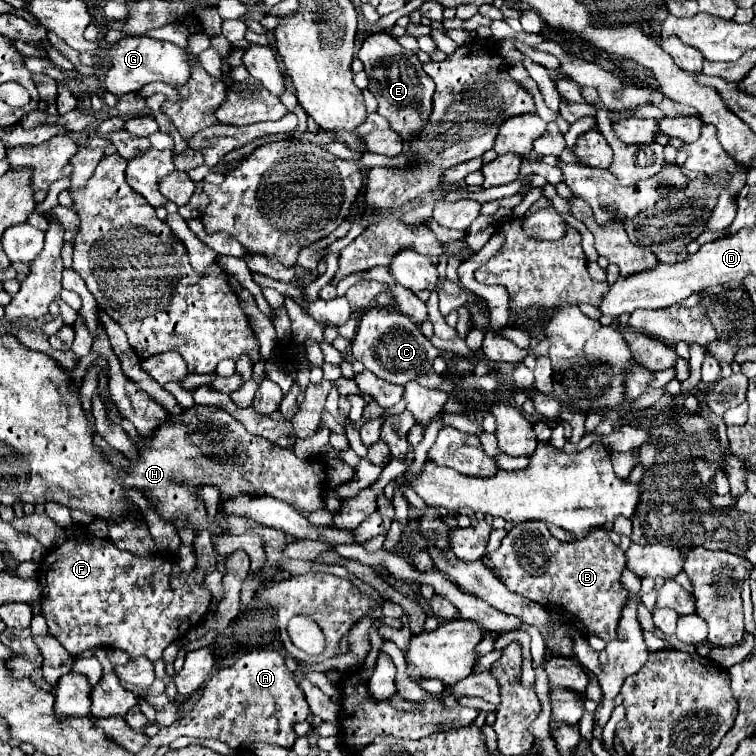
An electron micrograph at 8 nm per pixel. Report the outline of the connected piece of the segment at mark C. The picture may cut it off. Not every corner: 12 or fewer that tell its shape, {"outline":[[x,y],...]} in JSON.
{"outline":[[396,308],[366,310],[354,360],[392,384],[440,352]]}

